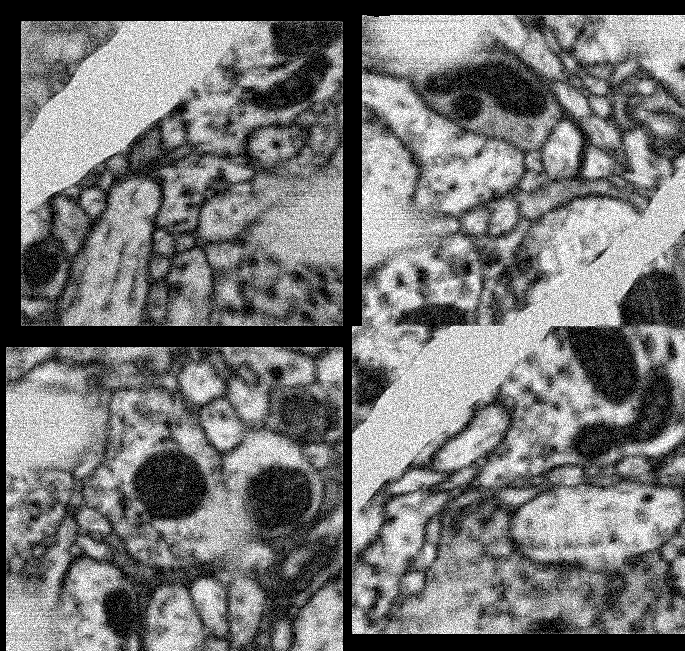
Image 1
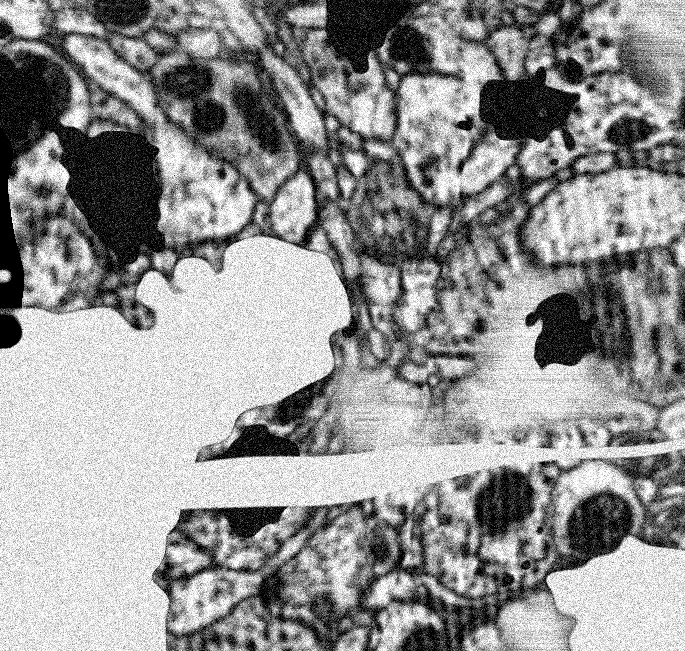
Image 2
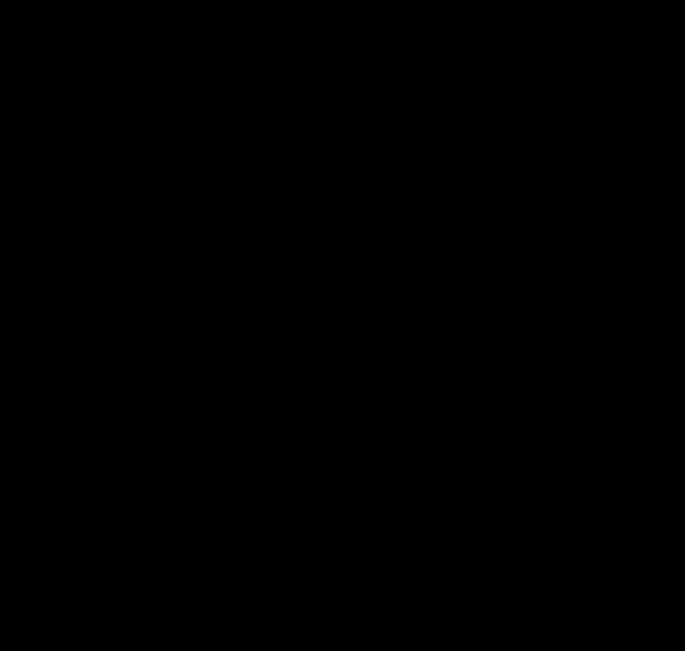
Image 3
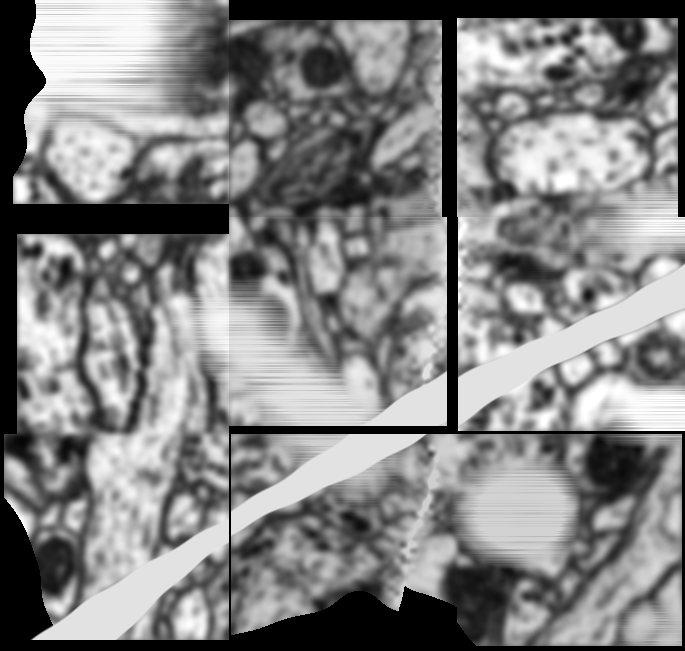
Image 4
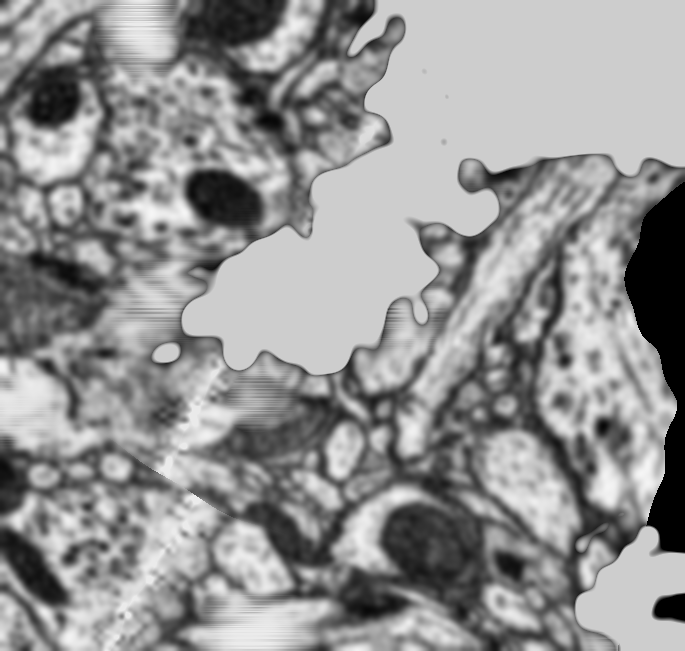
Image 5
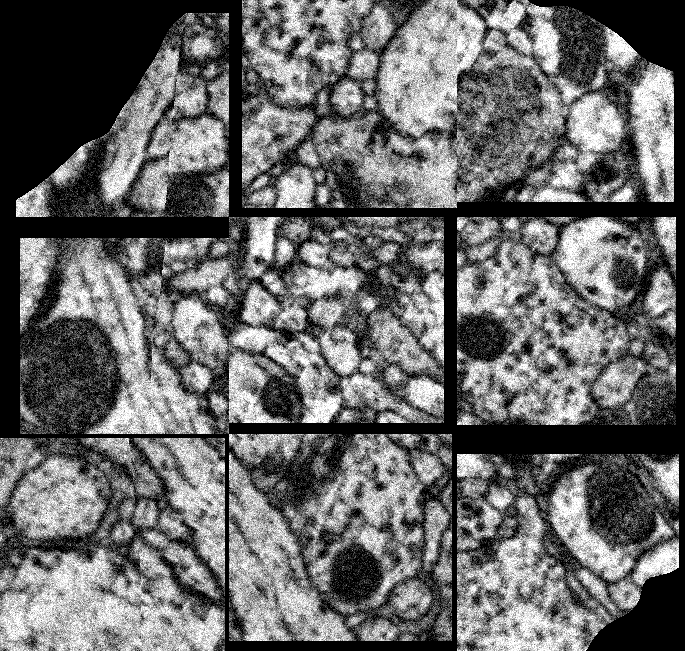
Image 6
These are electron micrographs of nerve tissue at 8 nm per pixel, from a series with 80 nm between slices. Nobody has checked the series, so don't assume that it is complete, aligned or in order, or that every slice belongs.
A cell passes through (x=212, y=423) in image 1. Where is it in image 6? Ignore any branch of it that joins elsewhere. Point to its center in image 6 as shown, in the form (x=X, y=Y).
(x=541, y=236)

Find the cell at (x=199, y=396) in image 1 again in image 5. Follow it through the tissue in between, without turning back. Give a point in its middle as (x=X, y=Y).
(x=89, y=253)

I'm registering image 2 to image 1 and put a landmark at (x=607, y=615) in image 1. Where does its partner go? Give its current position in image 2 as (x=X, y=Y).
(x=616, y=369)

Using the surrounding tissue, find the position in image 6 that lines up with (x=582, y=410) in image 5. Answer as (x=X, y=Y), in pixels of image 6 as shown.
(x=80, y=585)

